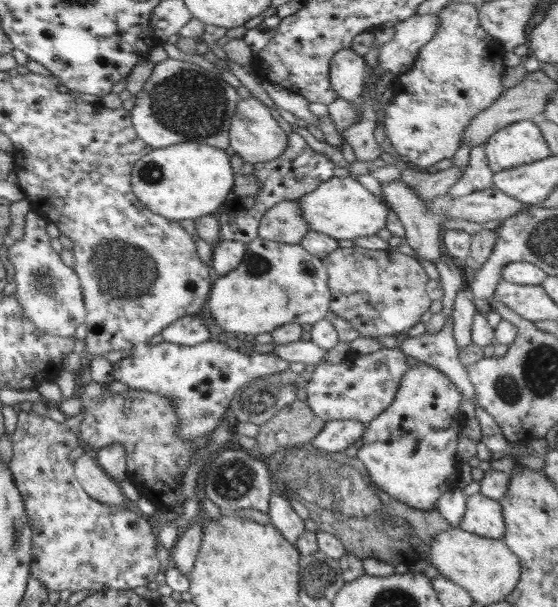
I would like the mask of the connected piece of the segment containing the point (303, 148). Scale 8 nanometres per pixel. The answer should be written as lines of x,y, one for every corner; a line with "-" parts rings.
291,131
287,135
288,146
276,160
253,166
253,174
256,174
260,182
258,195
230,201
214,215
220,224
222,239
240,241
247,245
259,236
259,222
272,206
283,200
297,200
334,176
335,164
330,158
314,151
300,134

